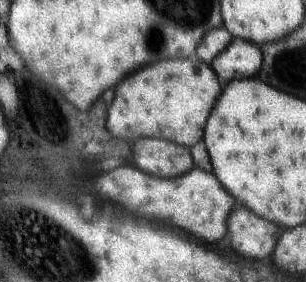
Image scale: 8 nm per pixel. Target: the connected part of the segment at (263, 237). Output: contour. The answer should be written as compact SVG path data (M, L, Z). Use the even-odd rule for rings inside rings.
M240 208L232 212L230 246L252 260L264 260L272 256L272 250L282 236L282 228L258 218L256 214Z

